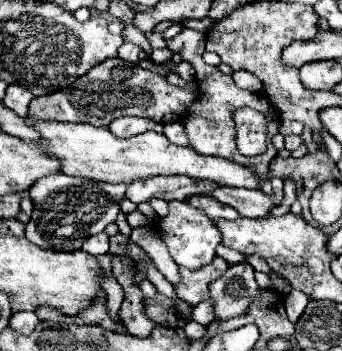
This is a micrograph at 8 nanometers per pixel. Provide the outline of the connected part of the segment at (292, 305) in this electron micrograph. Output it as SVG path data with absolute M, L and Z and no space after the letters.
M287 284L287 288L289 288L289 292L287 292L287 298L285 298L285 308L287 308L289 320L295 324L297 318L303 314L303 310L305 310L309 298L303 296L303 292L297 290L297 288L291 286L291 284Z

